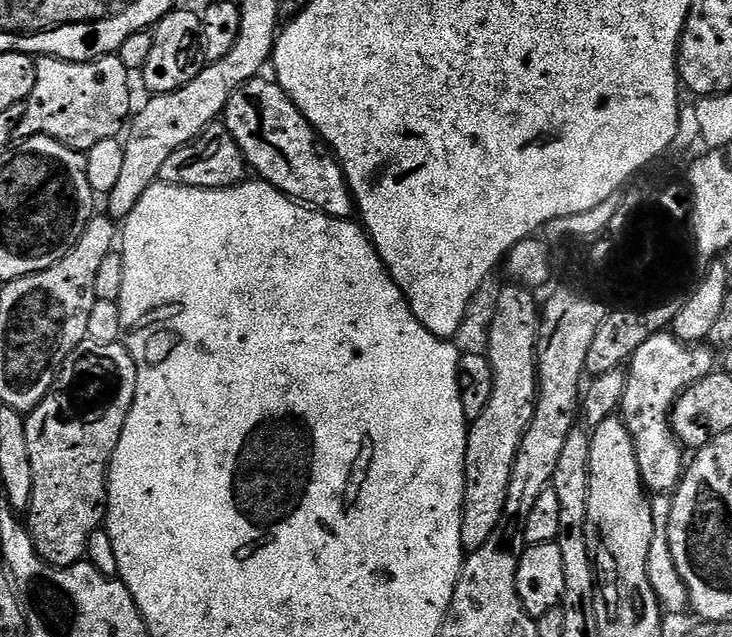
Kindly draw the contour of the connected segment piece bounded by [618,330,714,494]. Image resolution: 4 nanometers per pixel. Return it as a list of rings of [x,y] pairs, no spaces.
[[[665,330],[646,338],[626,365],[624,393],[618,412],[634,442],[640,477],[649,493],[672,494],[680,486],[686,471],[686,452],[672,432],[672,407],[691,384],[714,371],[712,355],[711,347],[703,343],[684,344],[671,331]]]

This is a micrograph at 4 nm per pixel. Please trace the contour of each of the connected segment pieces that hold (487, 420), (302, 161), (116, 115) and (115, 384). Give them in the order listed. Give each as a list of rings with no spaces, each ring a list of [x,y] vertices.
[[[519,286],[500,288],[497,309],[494,310],[493,322],[488,327],[486,355],[492,367],[492,393],[486,410],[482,410],[482,418],[471,421],[466,446],[466,466],[464,467],[464,517],[462,518],[462,546],[465,553],[486,546],[486,542],[494,534],[498,522],[502,518],[502,510],[506,506],[506,494],[510,486],[510,474],[516,461],[516,452],[520,448],[522,438],[534,418],[536,409],[536,354],[538,351],[538,333],[542,313],[536,309],[536,300],[531,291]]]
[[[264,79],[247,80],[244,87],[228,99],[228,105],[224,107],[222,113],[223,123],[236,145],[240,147],[240,152],[250,165],[251,171],[253,168],[263,183],[301,204],[307,204],[318,212],[336,216],[340,220],[349,219],[354,212],[354,201],[352,192],[348,189],[348,179],[340,169],[339,160],[325,147],[320,137],[316,135],[312,123],[300,113],[298,106],[280,89],[275,79]]]
[[[116,54],[102,56],[99,60],[60,60],[56,56],[41,56],[36,60],[34,90],[23,105],[24,117],[18,120],[18,128],[20,124],[25,137],[49,136],[61,140],[68,148],[86,154],[98,146],[98,142],[119,137],[119,132],[125,131],[126,121],[133,111],[132,88],[128,85],[128,76],[130,70]]]
[[[85,339],[68,356],[68,363],[61,368],[56,375],[56,381],[46,398],[33,412],[27,413],[24,425],[26,426],[26,450],[30,450],[30,470],[34,474],[34,490],[32,500],[26,509],[26,527],[32,536],[36,552],[47,564],[53,568],[69,568],[72,564],[81,563],[87,557],[90,534],[101,531],[106,520],[106,505],[108,502],[108,466],[112,462],[112,455],[118,446],[118,438],[122,438],[122,430],[126,426],[126,418],[132,409],[134,394],[136,393],[136,363],[123,343],[111,344],[110,346],[98,346],[93,340]]]

